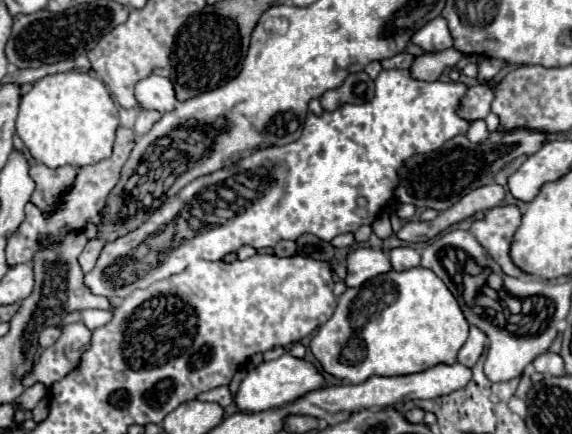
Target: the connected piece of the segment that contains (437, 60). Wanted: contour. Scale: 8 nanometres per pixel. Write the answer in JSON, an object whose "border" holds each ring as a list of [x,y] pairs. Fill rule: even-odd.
{"border":[[[446,49],[442,53],[428,53],[418,55],[416,61],[410,65],[410,75],[418,81],[438,81],[444,69],[446,61],[458,61],[462,55],[456,49]]]}

